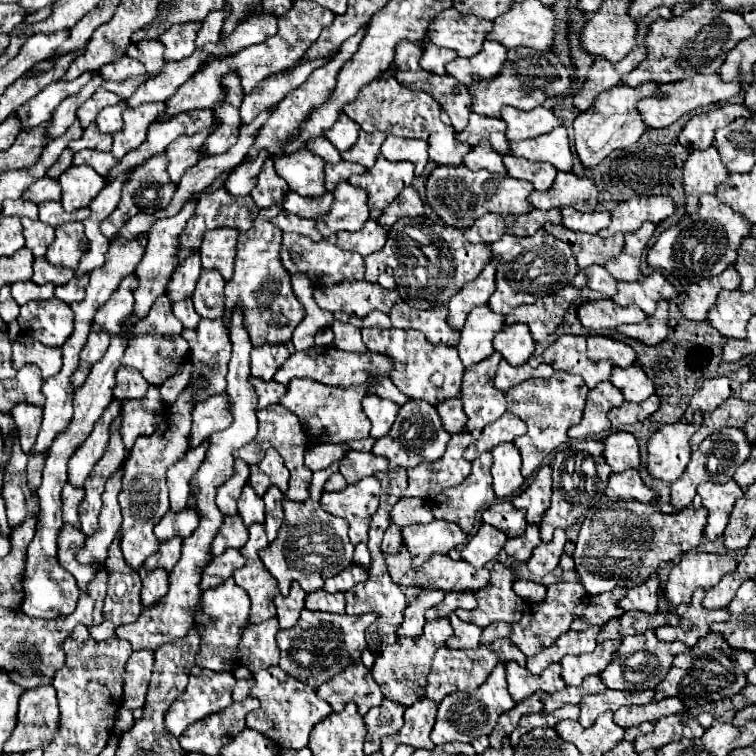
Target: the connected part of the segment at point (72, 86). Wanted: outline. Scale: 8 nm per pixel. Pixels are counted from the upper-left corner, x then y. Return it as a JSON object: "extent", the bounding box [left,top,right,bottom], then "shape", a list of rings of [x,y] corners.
{"extent":[17,72,97,128],"shape":[[[87,72],[87,74],[81,74],[79,78],[71,80],[71,82],[63,82],[63,80],[57,80],[49,86],[45,86],[45,90],[41,90],[37,96],[33,96],[29,102],[25,102],[17,114],[23,122],[23,128],[33,128],[33,126],[39,126],[41,122],[49,120],[51,114],[55,112],[55,108],[71,94],[79,92],[97,72]]]}

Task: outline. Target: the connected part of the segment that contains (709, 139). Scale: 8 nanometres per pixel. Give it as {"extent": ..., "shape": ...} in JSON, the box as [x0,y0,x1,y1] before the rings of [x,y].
{"extent":[679,104,755,150],"shape":[[[725,104],[719,108],[713,108],[709,112],[697,114],[693,116],[685,128],[679,134],[679,142],[683,146],[687,146],[687,150],[695,150],[695,148],[709,148],[713,144],[715,138],[715,130],[727,126],[729,122],[733,122],[735,118],[743,116],[749,118],[755,112],[747,110],[745,104]]]}

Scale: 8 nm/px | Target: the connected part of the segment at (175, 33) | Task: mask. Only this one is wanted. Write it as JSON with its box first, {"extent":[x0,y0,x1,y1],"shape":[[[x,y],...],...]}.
{"extent":[161,22,199,62],"shape":[[[199,22],[189,24],[173,24],[167,32],[161,34],[161,42],[165,44],[165,60],[179,62],[193,54],[195,50],[195,36],[199,30]]]}

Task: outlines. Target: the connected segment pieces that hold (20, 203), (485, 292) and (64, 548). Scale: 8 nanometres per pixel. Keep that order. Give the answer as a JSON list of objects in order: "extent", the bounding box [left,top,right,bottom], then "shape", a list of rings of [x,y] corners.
[{"extent":[3,200,37,218],"shape":[[[7,200],[3,202],[3,216],[17,216],[17,218],[37,218],[37,204],[33,202],[25,202],[25,200]]]},{"extent":[447,258,497,330],"shape":[[[491,258],[487,262],[487,266],[481,270],[481,274],[467,282],[467,286],[463,286],[463,290],[459,290],[459,294],[455,294],[455,298],[449,300],[447,308],[449,308],[449,316],[447,322],[461,330],[461,326],[467,320],[467,314],[479,306],[479,304],[487,304],[487,298],[495,292],[495,270],[497,270],[497,262],[495,258]]]},{"extent":[57,526,97,586],"shape":[[[63,526],[61,532],[59,532],[59,540],[57,540],[57,558],[59,558],[59,564],[69,570],[77,584],[85,586],[93,580],[95,572],[97,572],[97,566],[81,566],[77,560],[75,560],[75,554],[79,548],[83,548],[83,542],[85,542],[85,534],[73,526]]]}]

